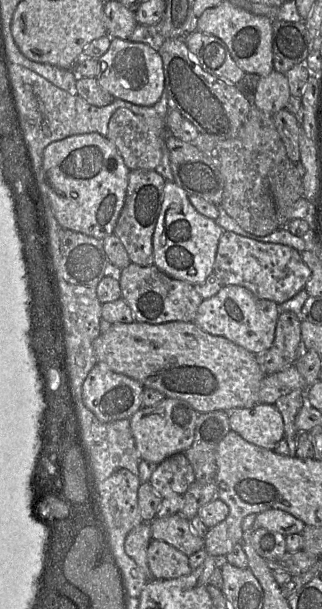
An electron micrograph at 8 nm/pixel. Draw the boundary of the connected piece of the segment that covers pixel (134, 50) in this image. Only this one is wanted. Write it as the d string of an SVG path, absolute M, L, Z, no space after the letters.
M112 39L107 52L98 60L99 75L96 78L101 88L114 99L139 106L154 106L164 92L163 61L159 51L129 40Z

